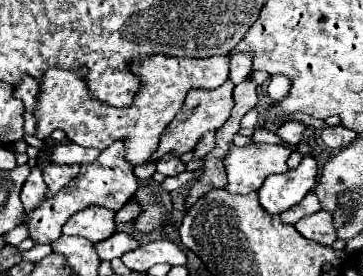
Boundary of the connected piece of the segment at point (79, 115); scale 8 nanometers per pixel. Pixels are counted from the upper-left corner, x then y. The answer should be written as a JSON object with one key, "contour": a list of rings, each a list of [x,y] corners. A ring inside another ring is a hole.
{"contour":[[[153,55],[133,63],[133,71],[141,79],[141,89],[135,95],[135,103],[131,107],[115,109],[93,101],[85,87],[85,73],[81,69],[77,73],[63,69],[49,69],[43,77],[39,91],[39,105],[35,111],[37,117],[37,137],[47,139],[53,129],[65,131],[77,145],[107,149],[117,139],[123,139],[127,145],[127,161],[133,165],[141,165],[155,153],[159,145],[159,137],[163,129],[173,121],[175,113],[179,113],[187,93],[191,89],[217,89],[229,77],[229,57],[207,57],[207,59],[177,59],[169,55]]]}

